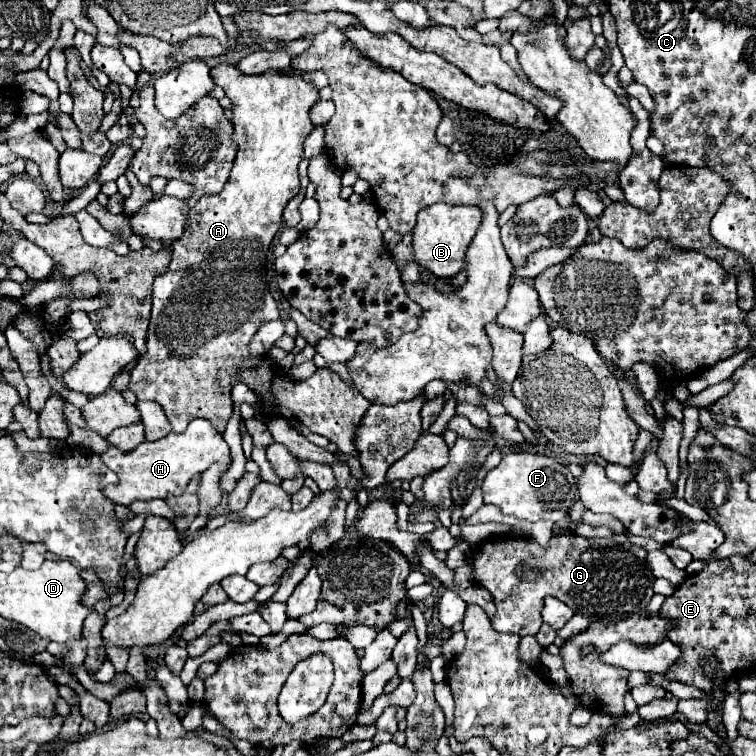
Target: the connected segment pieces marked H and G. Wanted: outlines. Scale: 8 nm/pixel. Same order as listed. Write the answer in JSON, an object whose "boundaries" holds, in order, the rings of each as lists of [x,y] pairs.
{"boundaries":[[[[201,418],[191,420],[187,432],[183,434],[171,432],[157,442],[141,442],[131,452],[123,452],[117,446],[109,446],[99,456],[119,476],[117,486],[109,484],[101,492],[115,504],[123,504],[123,506],[131,504],[133,500],[153,500],[153,498],[167,498],[169,494],[181,494],[189,478],[205,472],[211,466],[211,462],[219,462],[223,470],[227,470],[231,462],[229,446],[223,440],[223,436],[217,434],[215,428]]],[[[561,534],[553,536],[549,542],[549,548],[541,548],[535,540],[515,540],[515,538],[499,538],[499,540],[487,540],[479,544],[479,550],[475,554],[473,562],[473,578],[479,586],[489,590],[489,594],[495,600],[497,614],[491,618],[495,632],[507,632],[517,636],[537,634],[543,620],[541,611],[544,598],[555,596],[561,602],[565,602],[569,608],[573,608],[575,614],[587,616],[591,622],[603,622],[603,624],[615,624],[621,622],[633,614],[641,614],[643,608],[647,608],[651,596],[653,596],[653,584],[655,576],[651,574],[647,566],[647,552],[637,544],[615,544],[609,538],[599,540],[585,540],[581,536],[573,534]]]]}

